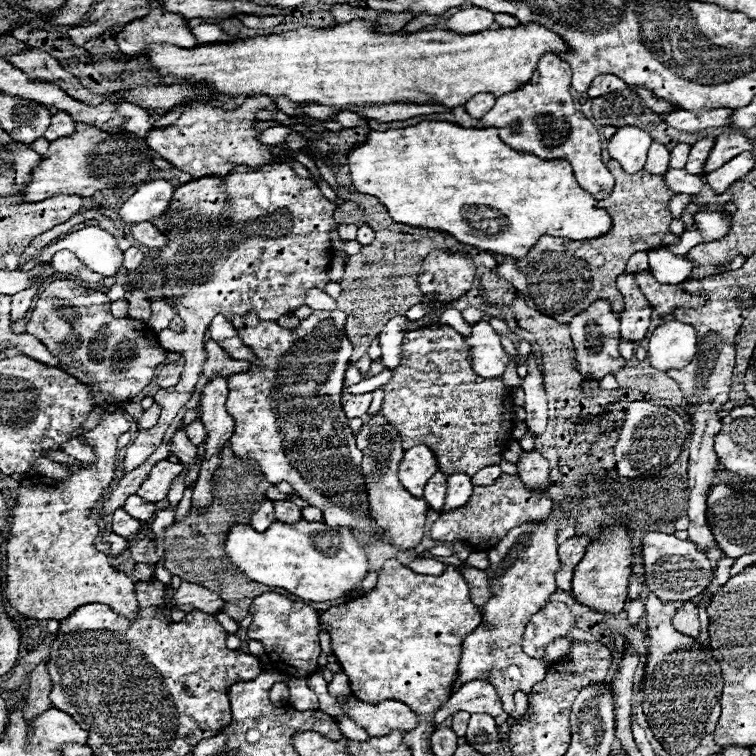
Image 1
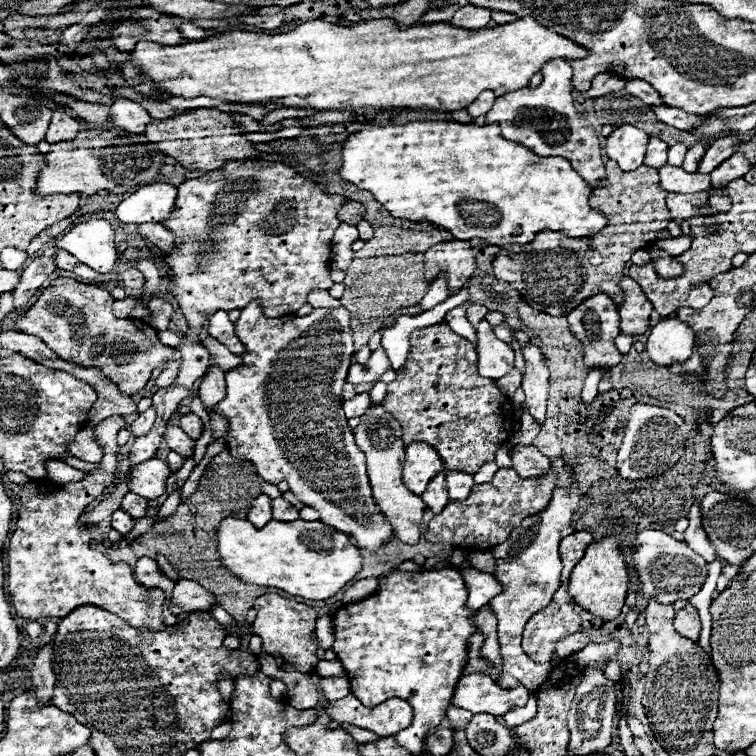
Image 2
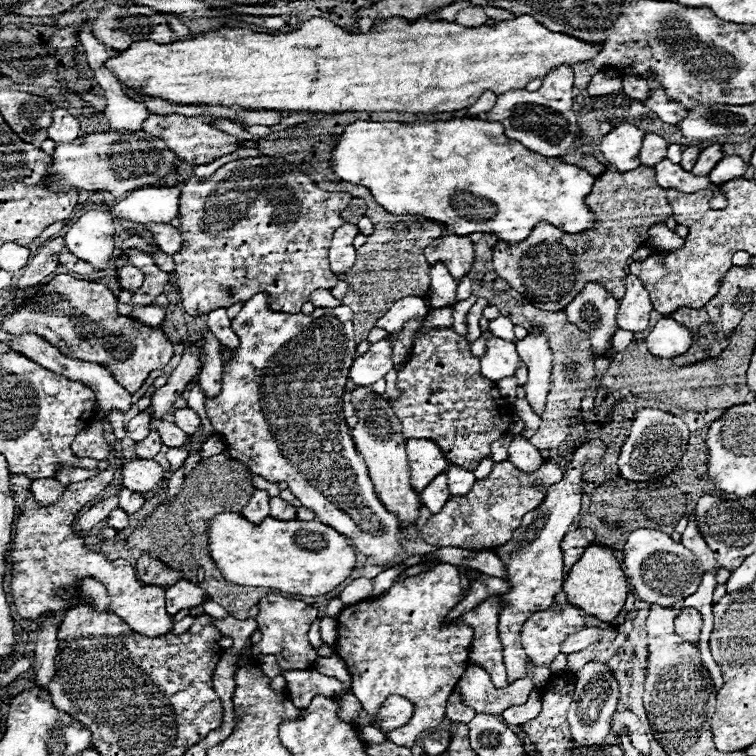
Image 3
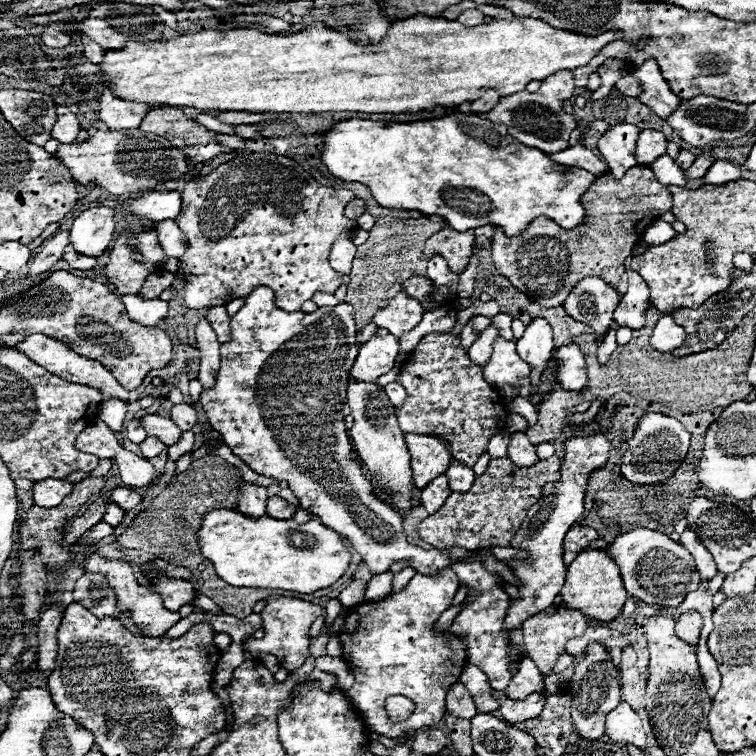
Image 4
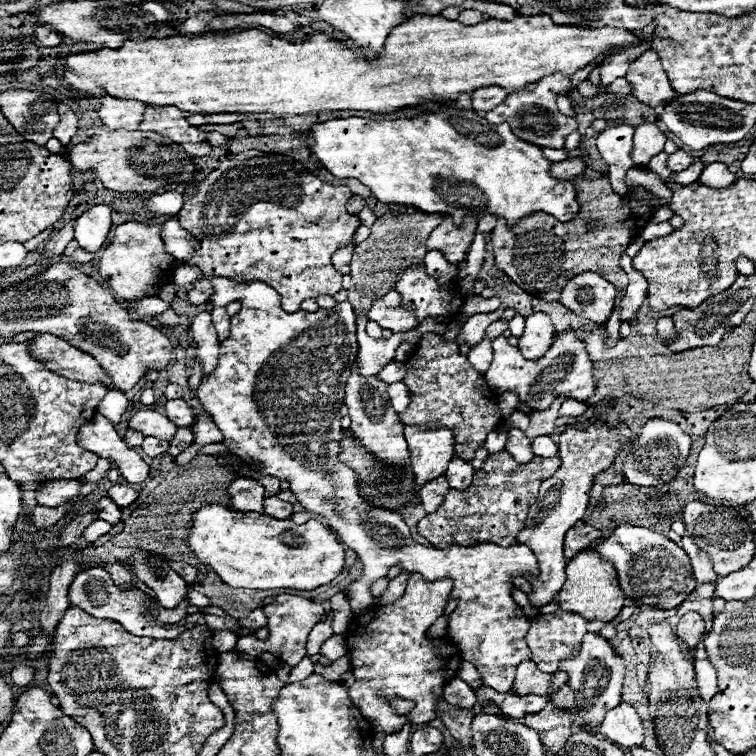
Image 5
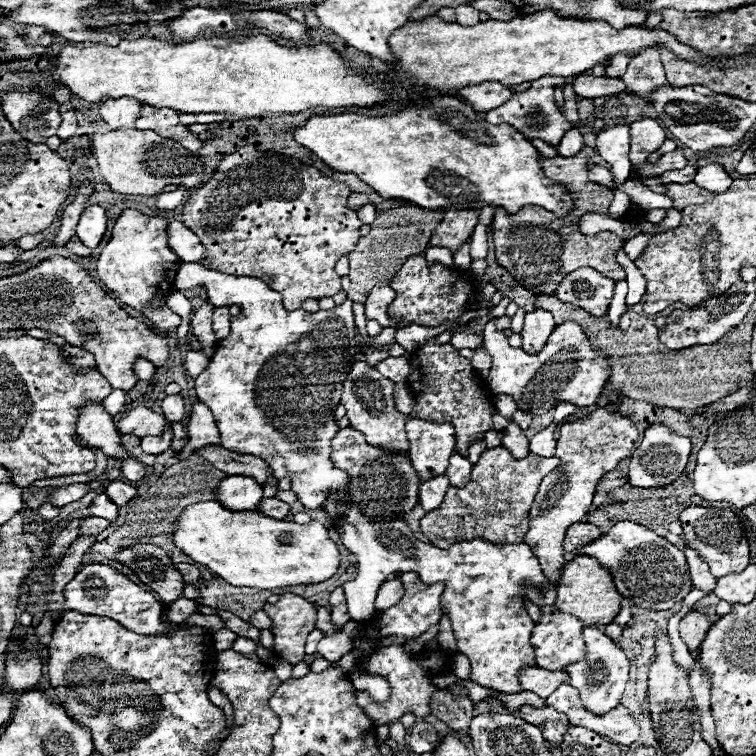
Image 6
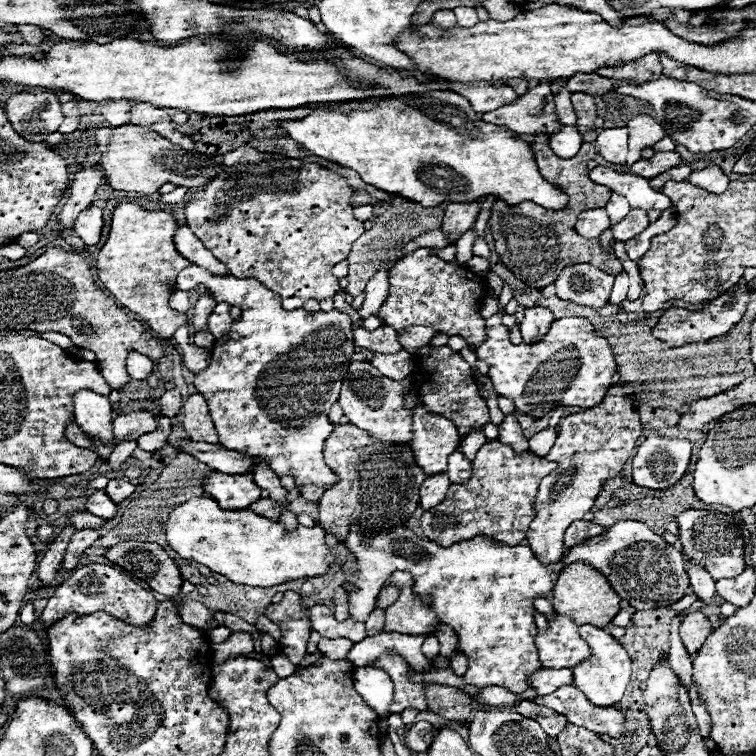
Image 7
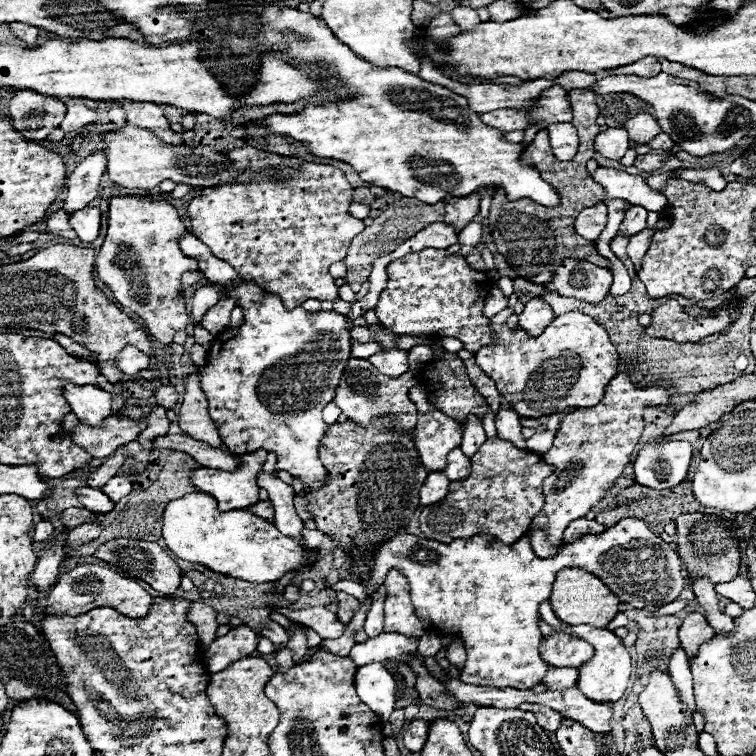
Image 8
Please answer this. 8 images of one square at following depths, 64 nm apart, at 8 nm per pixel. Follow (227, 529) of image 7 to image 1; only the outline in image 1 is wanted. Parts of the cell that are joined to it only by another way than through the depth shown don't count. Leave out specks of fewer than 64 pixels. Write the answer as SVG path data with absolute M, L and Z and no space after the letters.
M300 520L294 524L274 522L266 532L256 532L250 524L234 524L226 534L224 552L230 558L230 562L238 566L238 570L244 570L244 574L252 582L260 582L264 586L278 586L288 590L294 596L300 596L312 602L326 602L326 600L340 598L346 592L350 594L360 586L368 570L366 552L362 550L354 534L346 528L340 528L340 530L330 528L324 522L306 522L306 520Z

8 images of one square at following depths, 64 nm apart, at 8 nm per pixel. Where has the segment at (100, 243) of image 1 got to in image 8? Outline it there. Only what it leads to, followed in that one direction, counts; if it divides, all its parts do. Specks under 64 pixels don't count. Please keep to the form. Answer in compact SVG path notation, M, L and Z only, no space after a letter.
M86 206L82 210L72 212L68 222L82 242L94 242L100 230L100 210Z

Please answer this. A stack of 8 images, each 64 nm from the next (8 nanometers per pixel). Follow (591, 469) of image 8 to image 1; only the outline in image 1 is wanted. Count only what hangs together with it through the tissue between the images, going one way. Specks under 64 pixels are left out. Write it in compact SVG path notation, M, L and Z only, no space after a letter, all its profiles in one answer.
M554 508L544 522L524 522L516 526L488 552L490 566L486 570L492 598L482 606L484 622L464 638L462 642L462 658L458 666L458 674L452 686L452 692L468 682L468 680L488 680L496 686L498 696L504 704L504 710L510 714L514 710L512 694L516 690L524 690L530 694L536 682L542 682L546 676L546 668L550 662L538 662L526 656L520 648L522 630L530 616L534 616L542 606L546 606L548 598L556 592L556 572L560 568L558 560L558 520L564 516L562 508Z

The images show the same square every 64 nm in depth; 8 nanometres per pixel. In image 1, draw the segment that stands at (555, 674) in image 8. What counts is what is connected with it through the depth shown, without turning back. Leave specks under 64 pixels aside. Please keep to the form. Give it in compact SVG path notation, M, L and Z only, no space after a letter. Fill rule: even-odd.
M470 680L466 684L462 684L452 696L450 700L438 710L435 714L435 723L440 724L454 712L462 710L462 706L466 706L464 710L470 714L478 714L484 712L492 717L502 714L502 702L496 694L496 688L486 682L486 680ZM517 691L514 694L515 710L510 716L515 718L521 718L528 708L528 694L524 694L522 691Z

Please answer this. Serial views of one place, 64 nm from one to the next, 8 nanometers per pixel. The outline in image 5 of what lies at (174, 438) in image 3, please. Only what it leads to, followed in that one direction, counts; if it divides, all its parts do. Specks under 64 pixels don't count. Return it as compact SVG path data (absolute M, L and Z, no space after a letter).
M136 410L128 418L126 426L130 430L136 430L136 432L144 434L144 436L154 434L156 438L166 438L166 440L172 440L172 436L176 432L176 424L170 422L166 416L162 416L156 410Z

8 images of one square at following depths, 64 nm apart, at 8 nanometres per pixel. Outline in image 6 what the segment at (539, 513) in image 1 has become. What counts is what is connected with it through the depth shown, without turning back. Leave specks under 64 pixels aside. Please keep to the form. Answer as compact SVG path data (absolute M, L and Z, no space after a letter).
M504 446L486 448L472 468L470 484L464 488L450 486L444 502L420 520L420 530L438 548L450 548L456 542L484 538L496 544L520 544L530 520L530 506L538 492L540 480L558 466L558 458L528 454L516 460Z

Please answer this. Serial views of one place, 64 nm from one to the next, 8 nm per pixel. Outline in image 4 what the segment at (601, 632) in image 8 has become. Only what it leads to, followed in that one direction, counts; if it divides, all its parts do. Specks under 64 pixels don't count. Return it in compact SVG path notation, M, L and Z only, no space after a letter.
M592 642L586 646L584 656L576 660L572 654L562 654L558 658L554 672L562 672L564 668L574 666L574 674L570 680L570 694L572 694L572 724L576 726L582 738L598 740L604 734L604 718L610 710L620 704L620 684L618 684L618 668L614 666L608 650L600 642Z

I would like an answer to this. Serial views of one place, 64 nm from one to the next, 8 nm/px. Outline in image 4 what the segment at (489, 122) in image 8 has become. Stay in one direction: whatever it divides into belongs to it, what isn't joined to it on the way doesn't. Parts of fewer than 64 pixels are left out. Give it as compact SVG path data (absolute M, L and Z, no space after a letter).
M558 70L556 74L552 74L550 78L542 80L542 86L536 92L516 92L510 96L504 96L490 112L488 112L488 120L494 124L506 124L508 132L518 138L522 144L530 146L530 148L538 148L544 150L546 154L552 152L560 152L566 150L570 132L576 130L576 118L568 116L562 112L562 102L568 100L574 92L574 80L572 80L572 72L568 70Z

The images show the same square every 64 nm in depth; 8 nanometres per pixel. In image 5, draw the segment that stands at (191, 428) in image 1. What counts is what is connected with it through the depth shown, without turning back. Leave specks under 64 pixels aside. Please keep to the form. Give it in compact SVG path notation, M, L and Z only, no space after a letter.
M176 398L176 400L168 400L164 404L166 416L176 424L176 426L192 426L194 424L194 410L186 404L186 400Z

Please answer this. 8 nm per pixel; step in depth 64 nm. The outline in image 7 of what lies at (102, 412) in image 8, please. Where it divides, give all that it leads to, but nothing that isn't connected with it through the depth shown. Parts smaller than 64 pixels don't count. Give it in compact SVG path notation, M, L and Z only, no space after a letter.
M78 390L74 394L74 418L86 434L106 442L112 438L112 408L108 396L94 390Z

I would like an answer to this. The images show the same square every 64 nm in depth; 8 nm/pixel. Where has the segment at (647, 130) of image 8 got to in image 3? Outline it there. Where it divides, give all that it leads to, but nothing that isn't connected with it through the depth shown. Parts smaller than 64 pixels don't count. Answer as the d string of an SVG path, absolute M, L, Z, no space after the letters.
M648 132L642 140L642 148L640 148L640 162L644 166L654 166L658 164L660 160L666 158L666 148L668 148L668 142L654 134L654 132Z

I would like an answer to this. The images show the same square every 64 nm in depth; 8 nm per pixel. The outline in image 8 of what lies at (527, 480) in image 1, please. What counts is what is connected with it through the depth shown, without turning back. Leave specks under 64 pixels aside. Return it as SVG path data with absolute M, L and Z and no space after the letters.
M498 408L498 414L496 414L496 428L498 428L498 436L502 440L510 440L514 442L514 446L518 446L520 450L526 448L526 442L524 442L524 436L522 436L522 426L520 426L520 416L514 414L512 408Z

